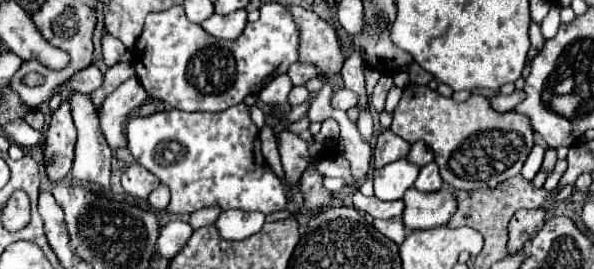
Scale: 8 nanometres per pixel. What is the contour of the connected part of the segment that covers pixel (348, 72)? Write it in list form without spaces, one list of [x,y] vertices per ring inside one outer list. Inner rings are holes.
[[[355,48],[353,54],[345,60],[343,64],[343,70],[341,70],[341,76],[345,80],[345,88],[353,90],[359,94],[361,98],[361,108],[367,106],[367,96],[365,96],[365,80],[363,80],[363,70],[365,70],[365,54],[361,48]]]

